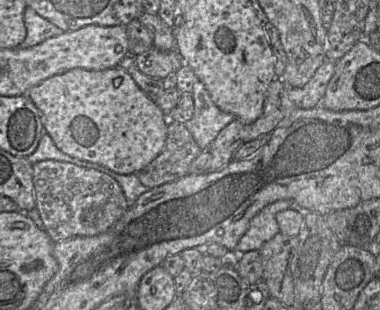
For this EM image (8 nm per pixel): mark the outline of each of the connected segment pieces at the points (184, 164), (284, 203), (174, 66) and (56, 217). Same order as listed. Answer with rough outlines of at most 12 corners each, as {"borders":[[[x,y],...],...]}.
{"borders":[[[169,121],[163,150],[138,172],[148,188],[188,174],[201,151]],[[278,200],[251,219],[239,240],[238,254],[259,251],[280,232],[276,214],[300,210],[291,200]],[[152,46],[135,58],[139,70],[164,80],[183,66],[176,49]],[[33,165],[36,208],[56,243],[109,230],[129,208],[110,175]]]}

